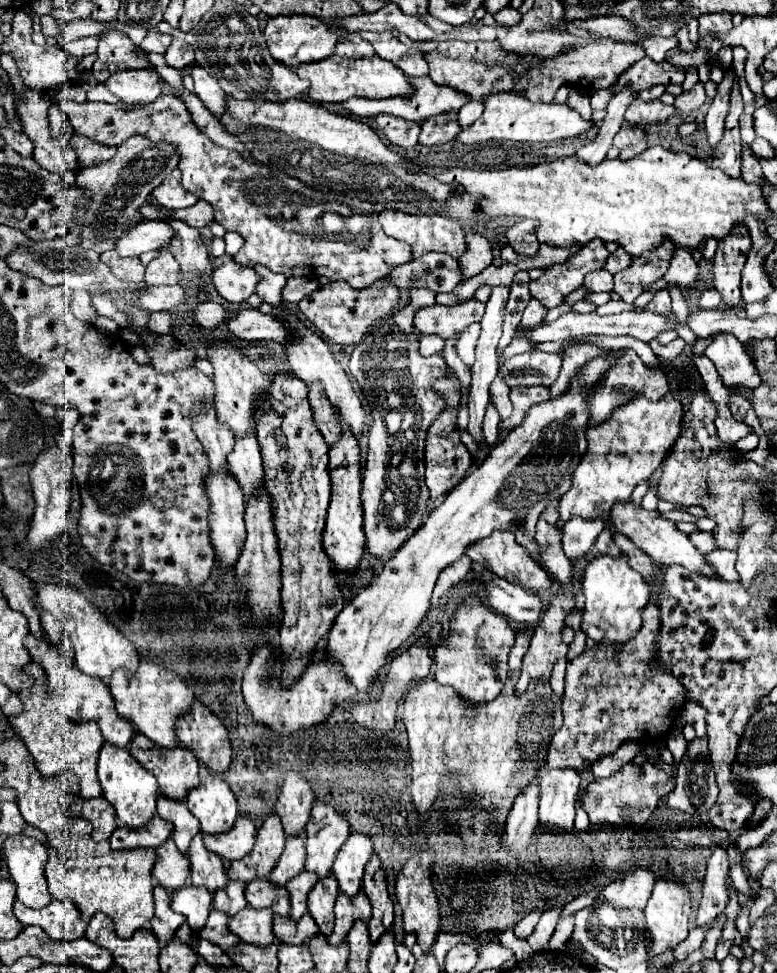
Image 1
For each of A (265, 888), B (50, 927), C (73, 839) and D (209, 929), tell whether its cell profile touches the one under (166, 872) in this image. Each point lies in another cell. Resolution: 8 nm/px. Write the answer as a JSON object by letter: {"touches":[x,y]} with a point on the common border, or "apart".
{"A":"apart","B":"apart","C":{"touches":[152,867]},"D":"apart"}

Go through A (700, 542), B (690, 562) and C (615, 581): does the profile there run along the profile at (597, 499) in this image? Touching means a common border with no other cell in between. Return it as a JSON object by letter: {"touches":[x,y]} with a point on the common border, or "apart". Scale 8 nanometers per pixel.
{"A":"apart","B":{"touches":[615,503]},"C":"apart"}

